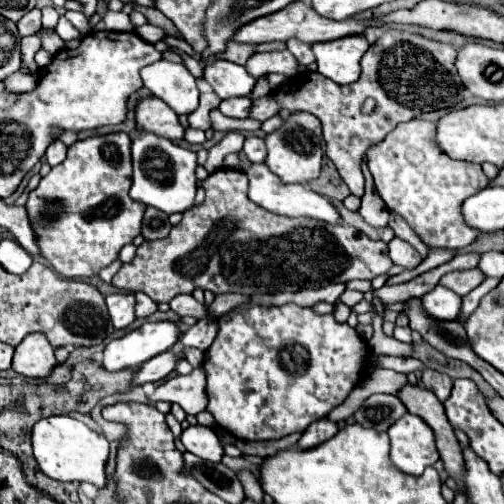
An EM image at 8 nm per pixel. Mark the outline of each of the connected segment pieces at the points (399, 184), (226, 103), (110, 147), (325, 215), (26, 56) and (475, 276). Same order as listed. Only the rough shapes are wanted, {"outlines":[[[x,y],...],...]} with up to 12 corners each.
{"outlines":[[[397,124],[369,152],[387,208],[431,248],[463,248],[461,202],[489,186],[435,124]],[[249,96],[223,100],[219,110],[225,116],[247,118]],[[131,138],[69,146],[29,192],[41,256],[91,278],[141,234]],[[253,164],[249,198],[273,214],[341,224],[331,200]],[[37,36],[21,40],[21,68],[33,76],[39,74],[33,56],[41,48]],[[479,268],[445,274],[439,284],[465,296],[483,282]]]}

